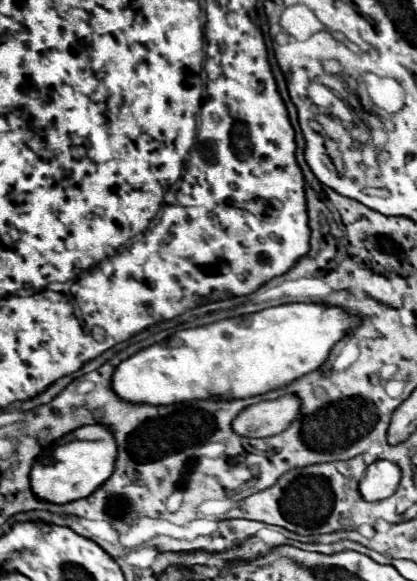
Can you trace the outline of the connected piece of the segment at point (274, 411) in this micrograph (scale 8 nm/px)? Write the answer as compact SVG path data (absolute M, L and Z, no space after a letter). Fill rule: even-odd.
M284 394L276 400L262 400L248 406L232 422L232 430L244 438L274 436L290 426L298 416L300 400L294 394Z

